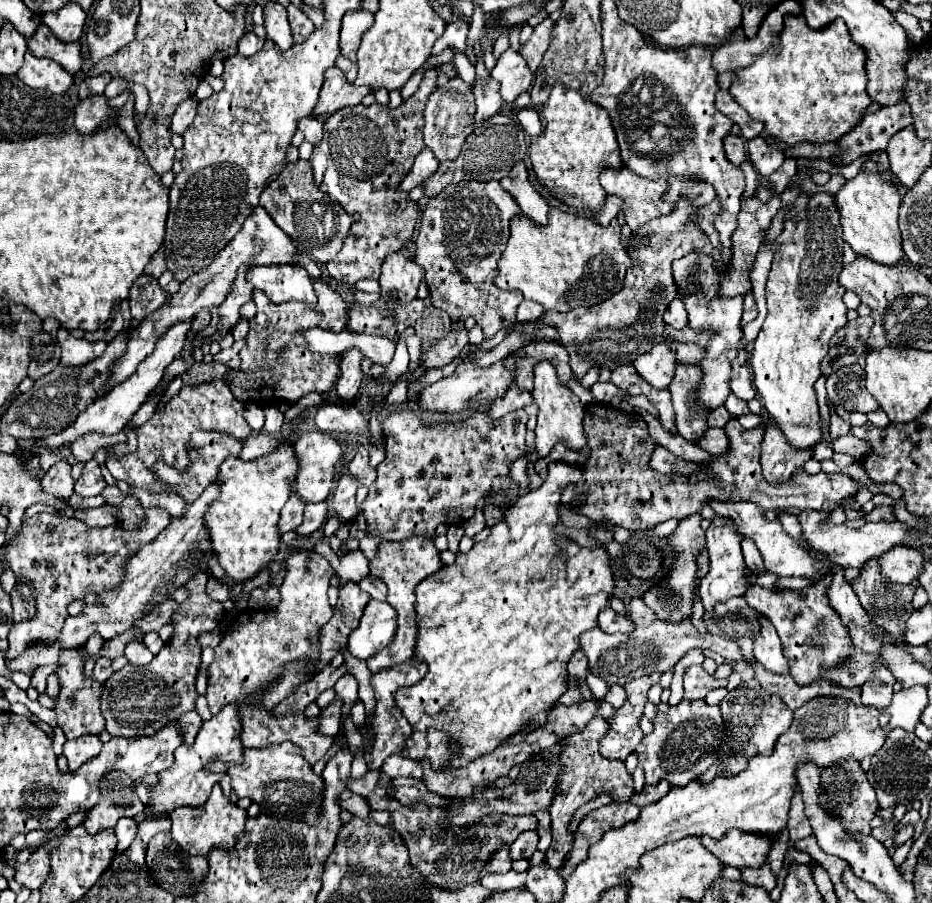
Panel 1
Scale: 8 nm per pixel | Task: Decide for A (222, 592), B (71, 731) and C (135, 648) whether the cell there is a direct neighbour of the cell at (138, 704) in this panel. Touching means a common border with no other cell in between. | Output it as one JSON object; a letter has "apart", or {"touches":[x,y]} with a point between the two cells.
{"A":{"touches":[208,594]},"B":{"touches":[100,706]},"C":{"touches":[142,664]}}

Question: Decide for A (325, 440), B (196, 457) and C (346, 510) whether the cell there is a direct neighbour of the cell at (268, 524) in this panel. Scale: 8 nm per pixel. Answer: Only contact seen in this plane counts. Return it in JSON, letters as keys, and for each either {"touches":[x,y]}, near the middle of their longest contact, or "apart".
{"A":{"touches":[296,472]},"B":{"touches":[222,462]},"C":"apart"}

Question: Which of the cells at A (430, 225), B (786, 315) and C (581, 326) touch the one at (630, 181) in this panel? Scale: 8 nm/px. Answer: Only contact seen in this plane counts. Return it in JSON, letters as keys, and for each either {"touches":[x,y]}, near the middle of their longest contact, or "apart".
{"A":"apart","B":"apart","C":{"touches":[647,233]}}

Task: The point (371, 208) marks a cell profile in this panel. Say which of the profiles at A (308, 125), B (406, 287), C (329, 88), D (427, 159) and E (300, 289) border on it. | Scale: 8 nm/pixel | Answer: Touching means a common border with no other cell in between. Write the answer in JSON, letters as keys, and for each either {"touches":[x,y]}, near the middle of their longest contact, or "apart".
{"A":{"touches":[322,135]},"B":{"touches":[385,259]},"C":{"touches":[345,107]},"D":{"touches":[410,170]},"E":"apart"}

